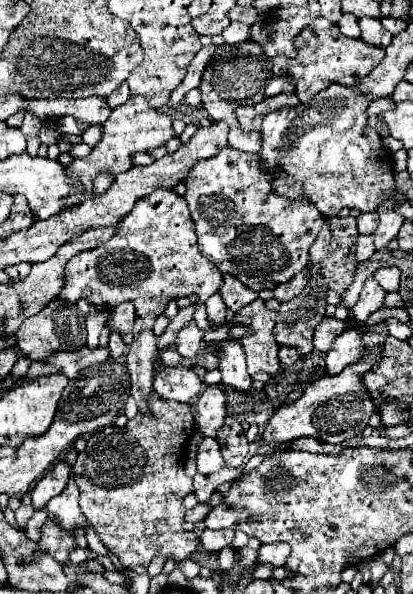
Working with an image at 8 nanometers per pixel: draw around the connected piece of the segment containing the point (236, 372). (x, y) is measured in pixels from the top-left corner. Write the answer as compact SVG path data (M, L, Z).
M224 341L224 345L208 345L206 349L216 349L216 357L220 357L218 371L222 373L222 383L238 389L238 391L252 391L252 379L246 371L244 349L240 349L240 341Z

